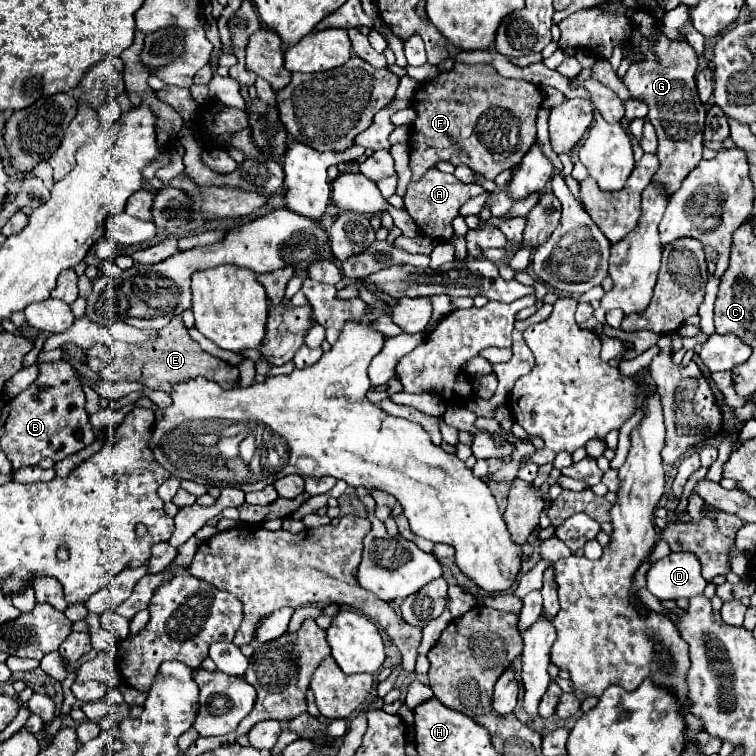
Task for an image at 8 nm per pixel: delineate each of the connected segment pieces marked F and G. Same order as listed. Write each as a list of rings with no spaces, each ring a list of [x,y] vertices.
[[[457,63],[451,71],[443,71],[435,79],[421,83],[411,105],[417,113],[409,155],[413,181],[441,161],[455,167],[467,165],[493,181],[501,171],[515,169],[535,143],[535,119],[543,105],[543,93],[539,85],[525,79],[501,77],[489,63]]]
[[[605,1],[595,7],[581,9],[559,23],[561,39],[559,47],[577,47],[587,49],[597,57],[609,59],[615,47],[623,49],[623,55],[635,53],[643,59],[631,63],[623,83],[635,99],[641,99],[649,107],[649,121],[659,135],[659,171],[653,177],[653,183],[659,183],[667,193],[675,193],[687,173],[695,169],[703,153],[703,125],[705,125],[705,105],[699,101],[695,71],[699,67],[695,49],[685,41],[671,41],[661,29],[657,17],[641,7],[625,7],[623,3]]]

